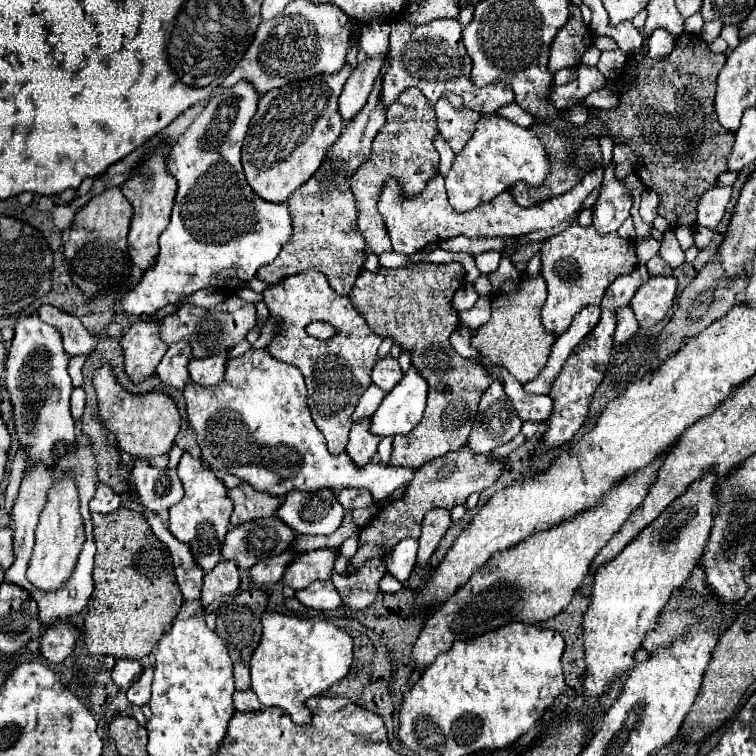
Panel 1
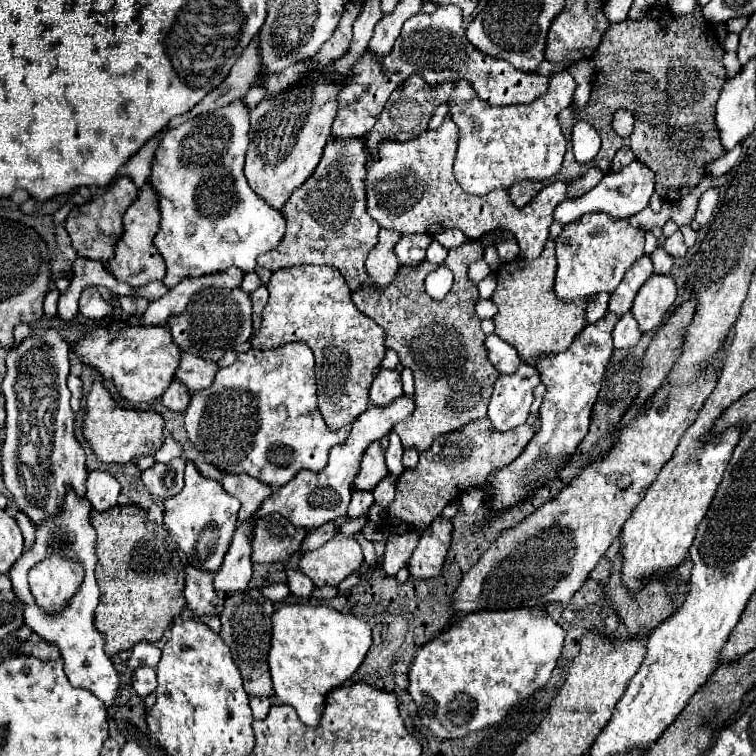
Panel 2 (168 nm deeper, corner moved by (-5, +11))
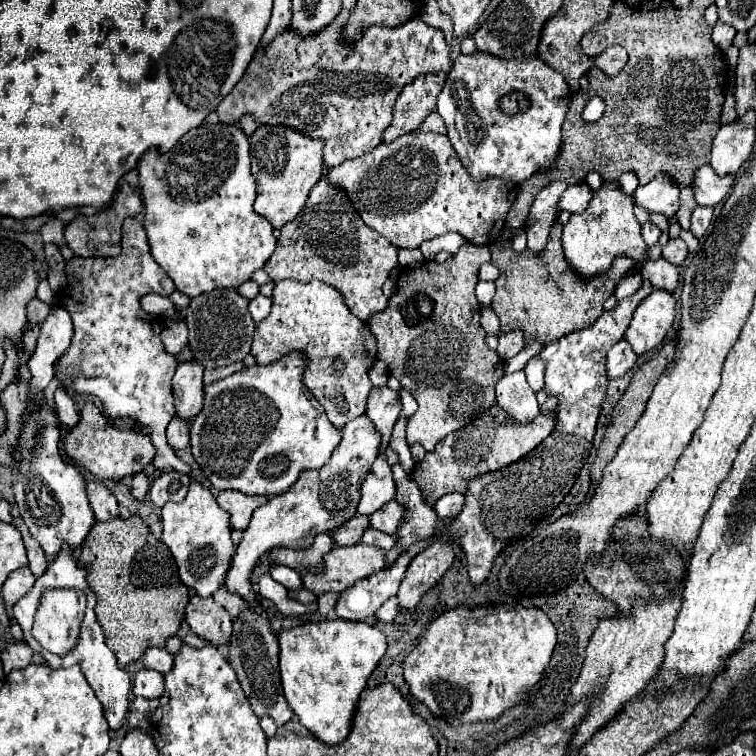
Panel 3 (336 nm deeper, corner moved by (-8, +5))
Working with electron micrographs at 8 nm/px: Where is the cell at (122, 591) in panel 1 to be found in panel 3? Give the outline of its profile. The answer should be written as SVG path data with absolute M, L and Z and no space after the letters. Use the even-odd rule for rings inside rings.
M141 517L95 523L81 547L77 565L87 571L87 583L97 595L99 625L121 667L141 659L145 649L165 645L177 633L185 617L189 591L177 575L171 551L151 535Z

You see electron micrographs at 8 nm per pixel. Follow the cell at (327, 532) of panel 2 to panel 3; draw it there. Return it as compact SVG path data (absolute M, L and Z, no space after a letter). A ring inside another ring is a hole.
M355 515L349 523L341 525L335 531L335 545L345 547L345 545L355 545L361 541L365 529L369 529L369 517L367 515Z

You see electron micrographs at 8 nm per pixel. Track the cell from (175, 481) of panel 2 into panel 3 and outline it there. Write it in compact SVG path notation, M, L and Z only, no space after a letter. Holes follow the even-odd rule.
M179 471L161 473L149 489L149 497L157 507L163 507L167 501L181 501L187 495L189 477Z

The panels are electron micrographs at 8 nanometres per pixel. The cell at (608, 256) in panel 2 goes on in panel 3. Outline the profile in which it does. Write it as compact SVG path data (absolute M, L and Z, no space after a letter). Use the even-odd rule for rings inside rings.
M605 181L601 189L593 191L593 197L583 213L571 215L563 227L565 257L583 279L591 279L601 271L607 271L617 255L631 257L637 265L645 263L645 241L641 237L641 225L633 215L633 197L625 195L615 181Z

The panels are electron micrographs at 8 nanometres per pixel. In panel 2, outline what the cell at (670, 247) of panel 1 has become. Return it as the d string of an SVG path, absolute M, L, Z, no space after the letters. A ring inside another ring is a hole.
M676 231L674 235L670 235L662 247L664 247L672 257L684 257L684 255L686 255L686 245L684 245L684 239L682 239L682 233L680 233L680 231Z

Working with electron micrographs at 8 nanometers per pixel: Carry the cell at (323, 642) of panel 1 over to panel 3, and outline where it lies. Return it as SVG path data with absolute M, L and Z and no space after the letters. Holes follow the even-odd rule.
M365 621L303 623L279 633L279 671L287 703L299 723L321 743L333 747L351 733L359 695L387 651L385 635Z

